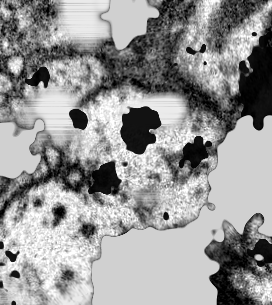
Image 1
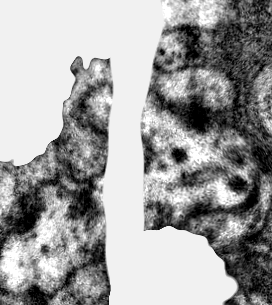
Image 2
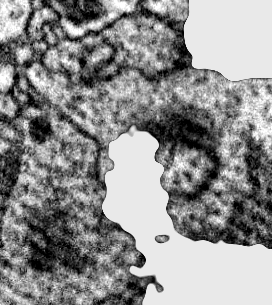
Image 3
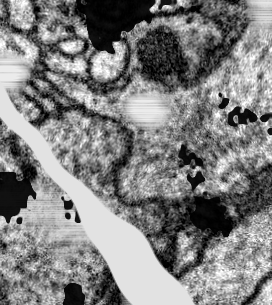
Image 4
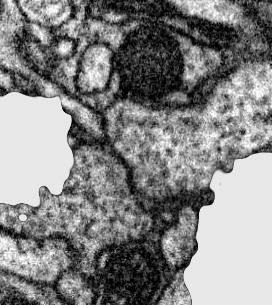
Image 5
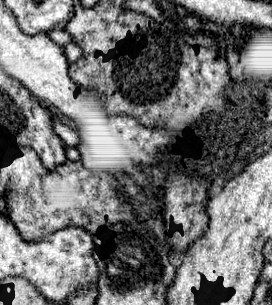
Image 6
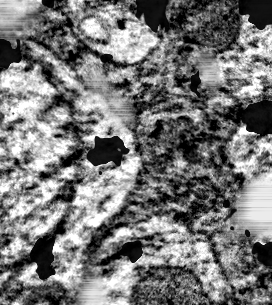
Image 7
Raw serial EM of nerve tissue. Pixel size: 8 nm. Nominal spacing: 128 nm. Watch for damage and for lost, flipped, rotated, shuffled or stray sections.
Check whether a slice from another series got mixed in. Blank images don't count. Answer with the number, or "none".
7

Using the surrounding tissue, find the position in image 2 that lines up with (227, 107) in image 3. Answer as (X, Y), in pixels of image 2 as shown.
(238, 103)

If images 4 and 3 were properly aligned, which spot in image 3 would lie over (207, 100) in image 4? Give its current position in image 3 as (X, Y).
(193, 108)

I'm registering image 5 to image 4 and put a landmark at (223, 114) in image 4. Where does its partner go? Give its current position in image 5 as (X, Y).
(211, 122)

